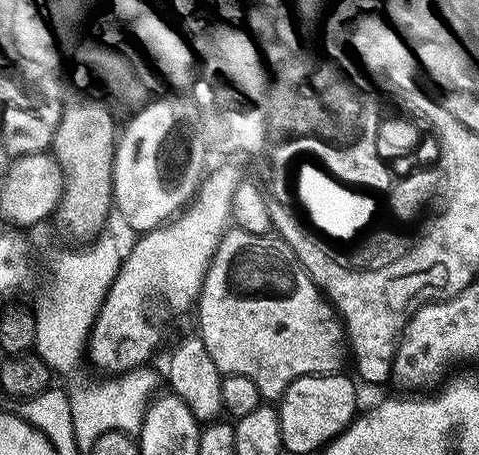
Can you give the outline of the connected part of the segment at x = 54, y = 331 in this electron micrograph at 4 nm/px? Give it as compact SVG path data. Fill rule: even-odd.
M97 239L88 242L86 247L80 248L83 249L80 253L71 249L57 252L49 263L47 277L55 294L41 298L39 306L33 309L36 331L34 352L56 374L67 373L78 367L79 360L84 360L95 316L99 314L101 303L121 268L121 253L111 245L100 243Z

